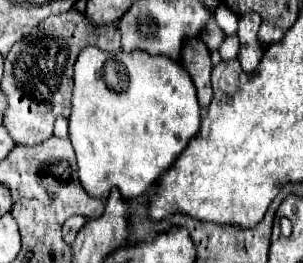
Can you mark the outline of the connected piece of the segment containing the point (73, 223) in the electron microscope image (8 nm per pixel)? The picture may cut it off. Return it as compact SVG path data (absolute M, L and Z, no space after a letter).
M72 216L72 218L68 218L68 220L64 222L64 240L66 240L68 244L72 244L74 238L76 238L76 234L78 234L78 230L80 230L84 224L86 224L86 220L84 220L82 216Z

